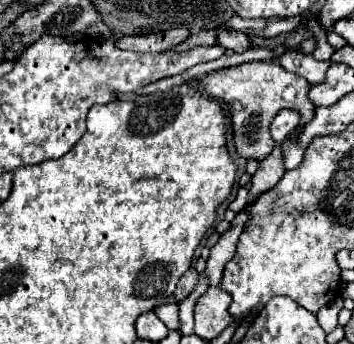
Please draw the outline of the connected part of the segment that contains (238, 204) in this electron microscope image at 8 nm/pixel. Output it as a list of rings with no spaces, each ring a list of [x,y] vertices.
[[[240,187],[236,198],[228,204],[228,208],[238,213],[245,208],[245,206],[249,203],[249,192],[246,188]]]

